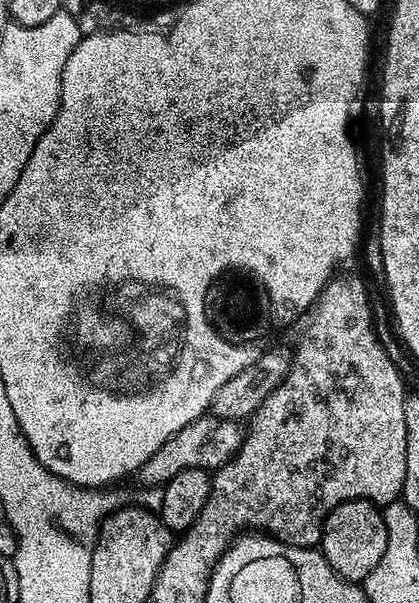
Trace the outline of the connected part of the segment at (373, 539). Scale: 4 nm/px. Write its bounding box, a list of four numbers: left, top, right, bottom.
[319,501,387,582]

